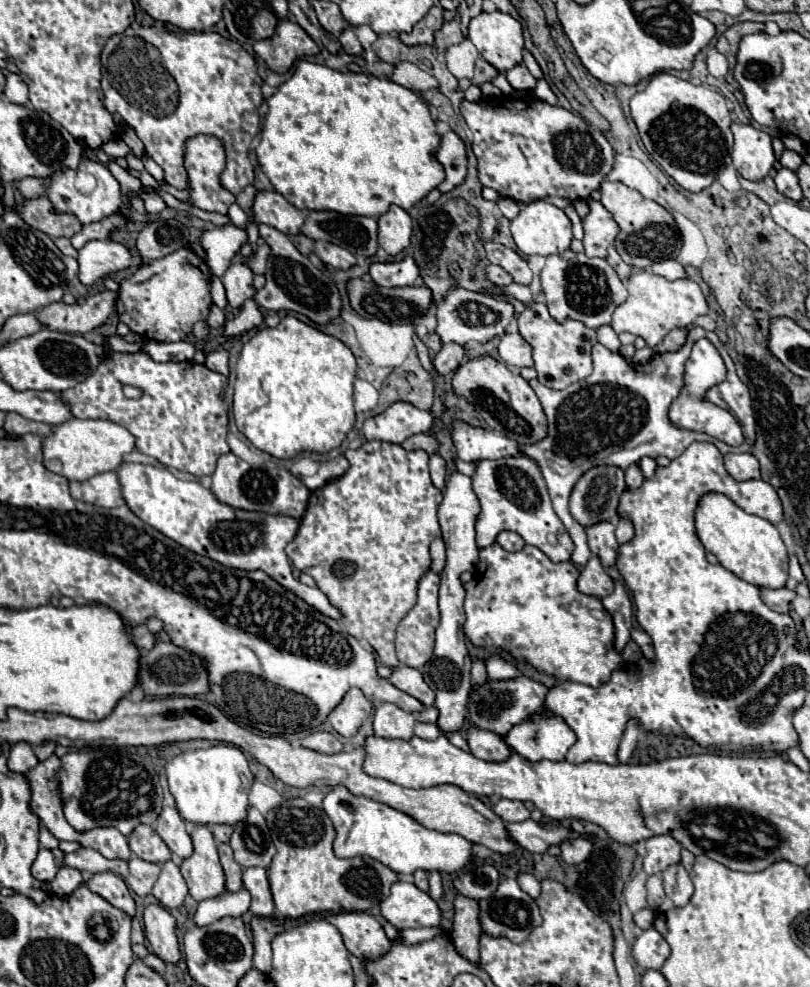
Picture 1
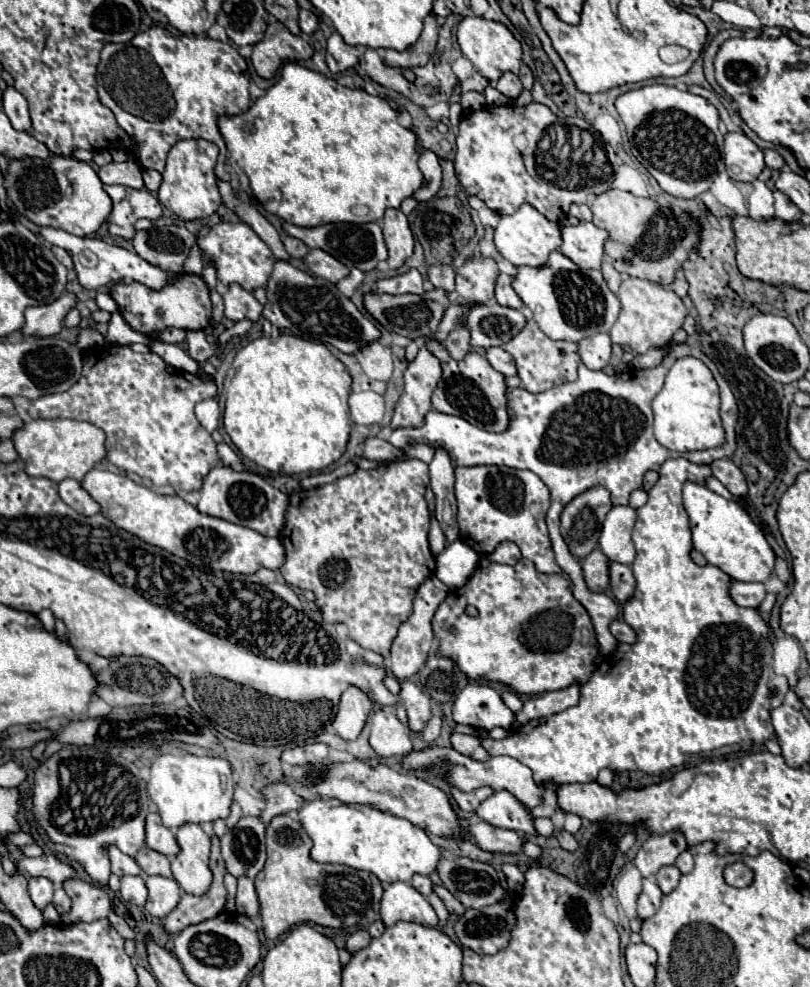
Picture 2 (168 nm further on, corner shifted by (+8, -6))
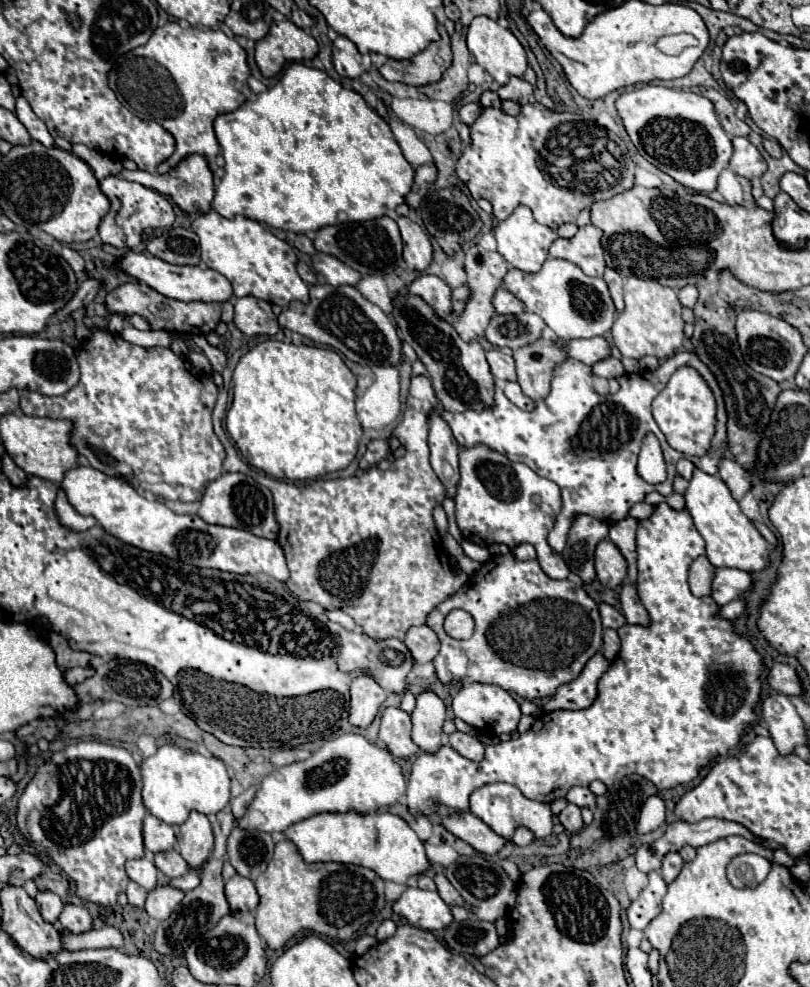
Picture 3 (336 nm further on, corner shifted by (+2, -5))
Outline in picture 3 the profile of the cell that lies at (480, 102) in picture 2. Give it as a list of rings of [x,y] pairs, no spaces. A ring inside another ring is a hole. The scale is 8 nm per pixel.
[[[469,102],[459,110],[459,116],[465,124],[473,124],[479,114],[481,114],[481,104],[479,102]]]

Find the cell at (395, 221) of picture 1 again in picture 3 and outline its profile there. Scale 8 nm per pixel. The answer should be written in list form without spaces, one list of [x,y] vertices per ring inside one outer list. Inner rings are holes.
[[[407,216],[397,218],[397,226],[403,238],[403,260],[409,270],[425,270],[431,262],[433,248],[427,234]]]

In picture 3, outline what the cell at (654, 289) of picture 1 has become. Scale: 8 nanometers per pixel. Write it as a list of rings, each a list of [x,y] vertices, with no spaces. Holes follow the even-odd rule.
[[[625,278],[625,310],[617,316],[611,330],[613,342],[623,356],[637,360],[647,354],[655,358],[667,358],[683,344],[683,326],[685,322],[681,318],[681,304],[673,288],[665,288],[653,278]]]

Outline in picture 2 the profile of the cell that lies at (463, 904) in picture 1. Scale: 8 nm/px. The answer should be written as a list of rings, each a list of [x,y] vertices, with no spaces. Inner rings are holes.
[[[433,885],[433,891],[439,895],[439,899],[445,903],[445,907],[449,909],[449,913],[455,913],[455,915],[463,915],[465,913],[465,907],[459,899],[455,899],[445,887],[439,887],[439,885]]]

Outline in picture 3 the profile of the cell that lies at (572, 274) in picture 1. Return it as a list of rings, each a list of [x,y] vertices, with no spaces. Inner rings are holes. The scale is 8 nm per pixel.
[[[547,258],[543,268],[535,274],[511,268],[503,278],[503,286],[525,304],[527,312],[539,314],[563,342],[607,334],[617,318],[615,304],[603,278],[587,276],[577,264],[569,260]]]

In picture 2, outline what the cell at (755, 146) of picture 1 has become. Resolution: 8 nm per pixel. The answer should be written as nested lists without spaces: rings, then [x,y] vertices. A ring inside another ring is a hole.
[[[743,133],[725,135],[725,165],[733,181],[755,181],[765,169],[763,151]]]

